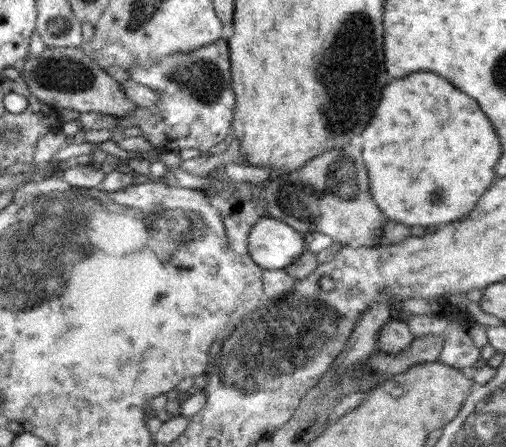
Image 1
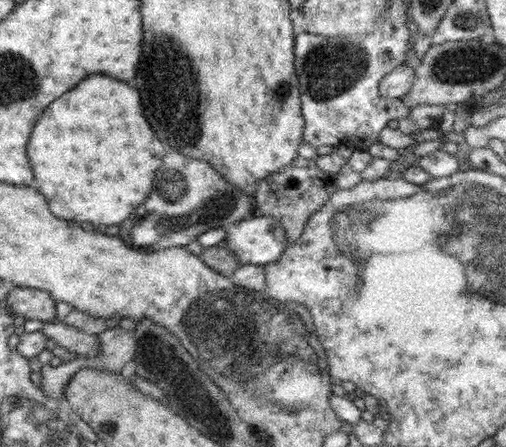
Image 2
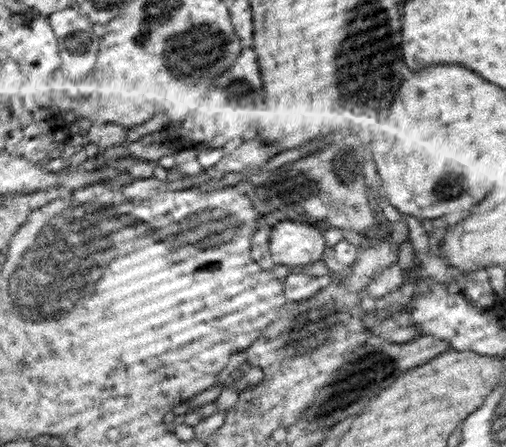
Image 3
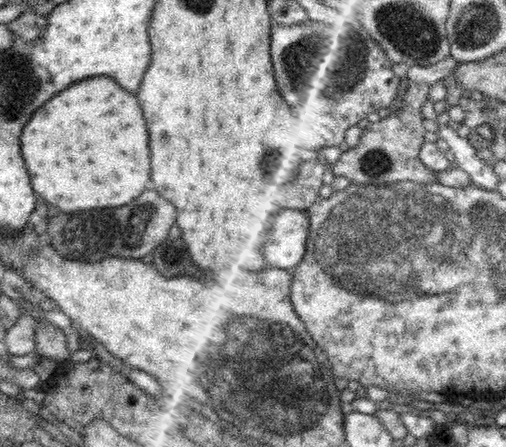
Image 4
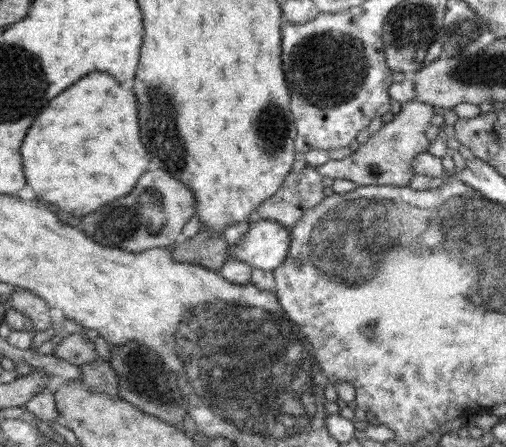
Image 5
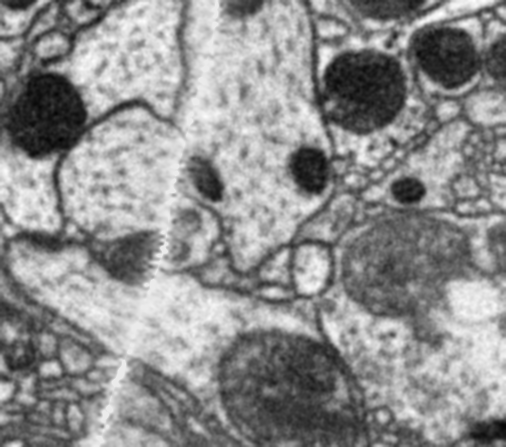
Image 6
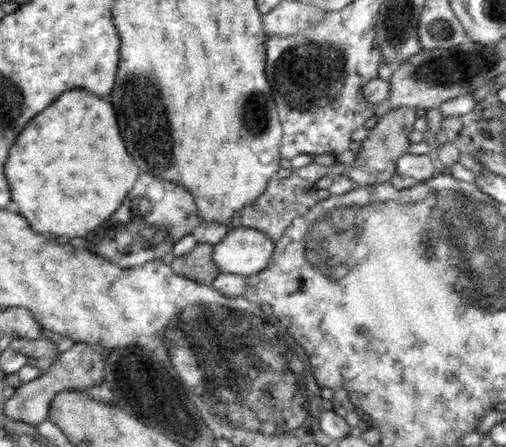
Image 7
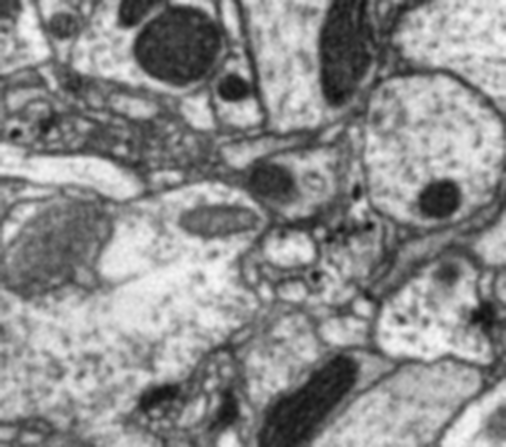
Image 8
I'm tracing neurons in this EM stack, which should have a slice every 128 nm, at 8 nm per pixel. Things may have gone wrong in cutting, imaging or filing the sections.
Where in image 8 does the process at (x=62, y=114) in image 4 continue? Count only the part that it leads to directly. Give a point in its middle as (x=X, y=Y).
(x=434, y=150)

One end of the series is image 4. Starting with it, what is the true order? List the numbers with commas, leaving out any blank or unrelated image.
4, 6, 5, 7, 2, 1, 3, 8

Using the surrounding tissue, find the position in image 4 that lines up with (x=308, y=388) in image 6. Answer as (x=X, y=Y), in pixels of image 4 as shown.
(x=276, y=359)

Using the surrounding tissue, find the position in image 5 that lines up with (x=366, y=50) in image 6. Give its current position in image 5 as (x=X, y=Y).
(x=329, y=27)

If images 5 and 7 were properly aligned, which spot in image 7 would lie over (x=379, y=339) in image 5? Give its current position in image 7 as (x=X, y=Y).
(x=377, y=341)

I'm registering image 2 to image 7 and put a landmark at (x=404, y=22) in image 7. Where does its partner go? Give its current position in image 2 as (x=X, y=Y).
(x=436, y=15)

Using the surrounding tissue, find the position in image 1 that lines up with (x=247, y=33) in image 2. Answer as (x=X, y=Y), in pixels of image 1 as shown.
(x=271, y=35)

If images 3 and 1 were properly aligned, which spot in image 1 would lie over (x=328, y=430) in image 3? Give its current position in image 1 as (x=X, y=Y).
(x=301, y=433)

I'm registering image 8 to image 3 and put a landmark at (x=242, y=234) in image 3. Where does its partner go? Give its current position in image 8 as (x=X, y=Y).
(x=227, y=232)

